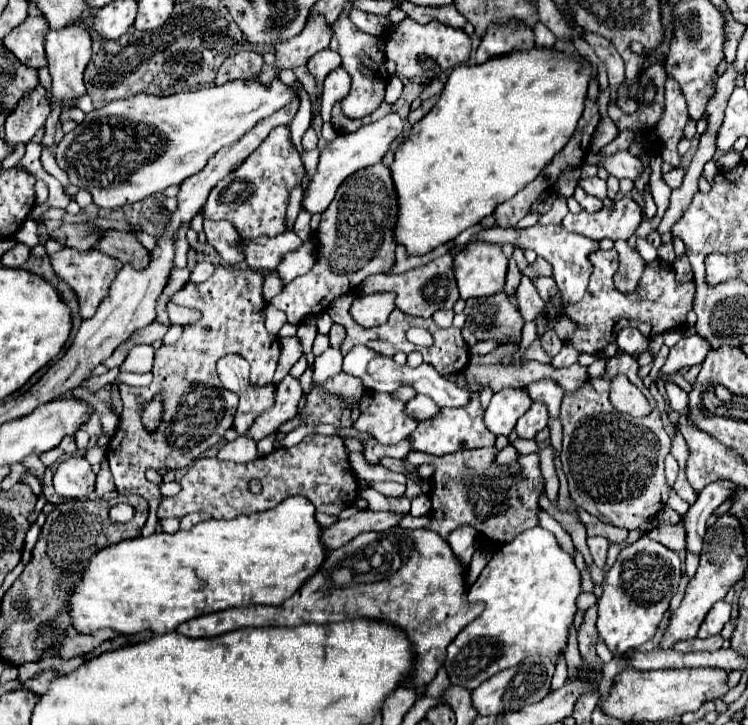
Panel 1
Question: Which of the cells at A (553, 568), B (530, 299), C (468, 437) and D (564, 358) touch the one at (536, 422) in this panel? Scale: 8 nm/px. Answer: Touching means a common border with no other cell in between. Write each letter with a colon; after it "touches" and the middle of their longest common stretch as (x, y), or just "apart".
A: apart
B: apart
C: apart
D: apart

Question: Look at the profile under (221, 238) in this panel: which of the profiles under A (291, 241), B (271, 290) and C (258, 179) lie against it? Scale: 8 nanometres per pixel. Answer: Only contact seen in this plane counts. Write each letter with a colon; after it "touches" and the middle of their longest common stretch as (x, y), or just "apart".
A: touches (241, 248)
B: apart
C: touches (225, 220)

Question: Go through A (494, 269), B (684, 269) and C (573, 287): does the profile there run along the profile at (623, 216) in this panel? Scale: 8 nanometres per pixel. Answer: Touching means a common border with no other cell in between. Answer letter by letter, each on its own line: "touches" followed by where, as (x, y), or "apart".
A: apart
B: apart
C: touches (578, 233)

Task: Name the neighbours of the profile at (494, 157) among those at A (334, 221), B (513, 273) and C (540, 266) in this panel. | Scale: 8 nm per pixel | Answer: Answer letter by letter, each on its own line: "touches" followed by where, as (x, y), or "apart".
A: touches (397, 204)
B: apart
C: apart

